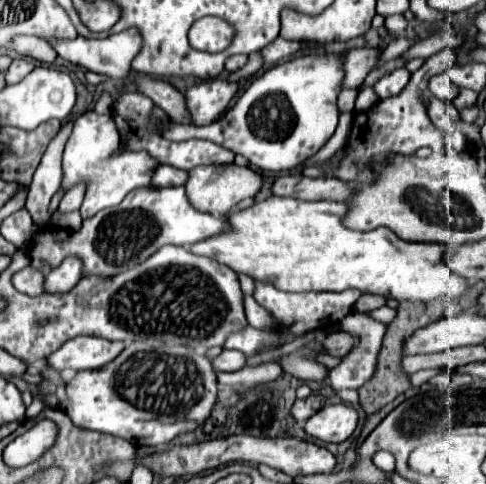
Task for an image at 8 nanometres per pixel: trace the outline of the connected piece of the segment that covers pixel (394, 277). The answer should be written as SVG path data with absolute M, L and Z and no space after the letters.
M269 197L261 203L253 203L251 207L243 209L241 212L236 212L233 215L227 216L227 225L229 229L227 231L221 231L219 235L213 235L209 239L203 239L199 243L193 243L191 245L191 253L195 255L201 255L201 257L209 257L221 265L227 265L231 267L235 273L243 273L243 275L249 275L251 279L255 281L267 281L271 283L273 287L281 289L281 291L293 291L293 293L307 293L307 291L345 291L349 287L355 287L359 289L361 293L373 293L373 295L383 295L387 299L399 299L399 301L405 301L405 299L411 299L411 301L431 301L431 299L439 299L439 297L461 297L461 293L467 289L467 283L465 279L453 275L453 271L449 271L449 267L445 267L445 263L441 263L441 255L445 253L445 247L443 245L437 245L437 243L409 243L409 241L403 241L399 239L397 235L393 235L393 231L385 229L385 227L379 227L375 231L353 231L353 229L347 229L343 227L341 219L347 211L347 205L345 203L335 203L335 201L299 201L299 199L289 199L289 197Z

